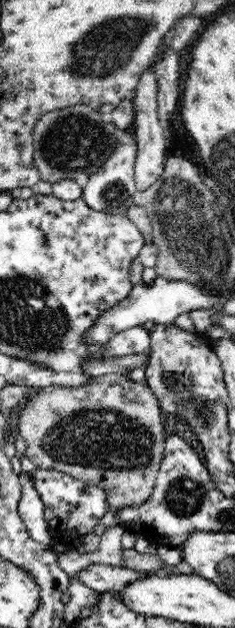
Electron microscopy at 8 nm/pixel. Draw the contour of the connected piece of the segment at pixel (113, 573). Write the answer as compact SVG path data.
M92 564L86 566L84 570L78 570L78 579L84 583L84 586L92 588L98 592L120 592L128 584L134 584L136 580L143 581L144 578L160 574L175 575L177 565L167 565L161 568L161 572L150 571L142 572L128 567L118 567L111 565Z

